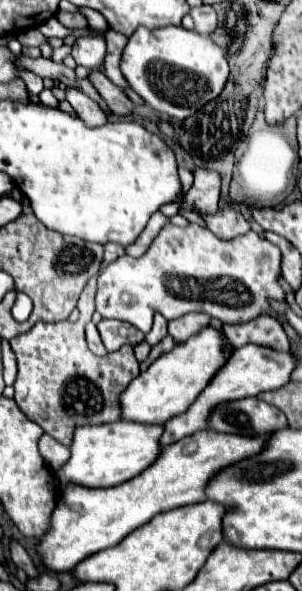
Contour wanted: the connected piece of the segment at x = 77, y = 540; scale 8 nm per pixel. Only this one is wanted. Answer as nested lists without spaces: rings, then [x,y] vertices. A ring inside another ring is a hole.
[[[200,430],[164,448],[160,458],[146,468],[136,478],[110,488],[86,488],[80,484],[68,484],[66,494],[60,494],[58,506],[52,514],[52,526],[38,546],[46,568],[64,572],[72,570],[76,564],[88,556],[116,546],[136,528],[150,522],[156,514],[174,510],[186,504],[204,502],[208,482],[224,468],[258,456],[272,434],[264,436],[244,436],[244,434],[224,434],[216,430]]]

